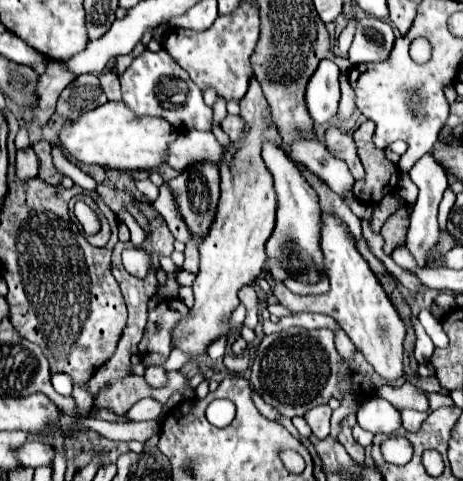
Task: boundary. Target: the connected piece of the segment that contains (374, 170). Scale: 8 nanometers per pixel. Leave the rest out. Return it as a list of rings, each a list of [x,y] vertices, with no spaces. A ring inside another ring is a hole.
[[[366,120],[364,124],[360,124],[360,128],[352,134],[356,148],[358,148],[358,156],[364,164],[364,170],[366,170],[366,178],[358,180],[354,184],[354,194],[360,202],[376,204],[386,194],[396,192],[398,166],[392,164],[384,156],[384,150],[374,146],[372,134],[374,134],[374,122],[372,120]]]

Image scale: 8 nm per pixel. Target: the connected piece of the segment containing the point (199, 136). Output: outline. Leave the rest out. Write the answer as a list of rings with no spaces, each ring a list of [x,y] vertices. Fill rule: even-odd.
[[[188,130],[178,136],[178,140],[170,146],[168,150],[168,166],[174,170],[182,172],[190,168],[190,164],[198,162],[212,162],[220,164],[222,162],[222,152],[224,148],[216,140],[212,132],[198,132],[198,130]]]

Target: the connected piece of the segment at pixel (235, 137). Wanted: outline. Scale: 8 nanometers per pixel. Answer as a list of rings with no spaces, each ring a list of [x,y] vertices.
[[[226,116],[226,120],[222,122],[222,130],[230,136],[232,142],[238,142],[244,132],[244,120],[240,116]]]

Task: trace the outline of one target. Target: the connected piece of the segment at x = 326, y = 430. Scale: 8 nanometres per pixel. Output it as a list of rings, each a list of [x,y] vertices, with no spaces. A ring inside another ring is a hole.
[[[320,405],[308,410],[308,414],[304,416],[308,426],[312,428],[314,436],[318,438],[326,438],[330,434],[330,418],[332,409],[329,405]]]

